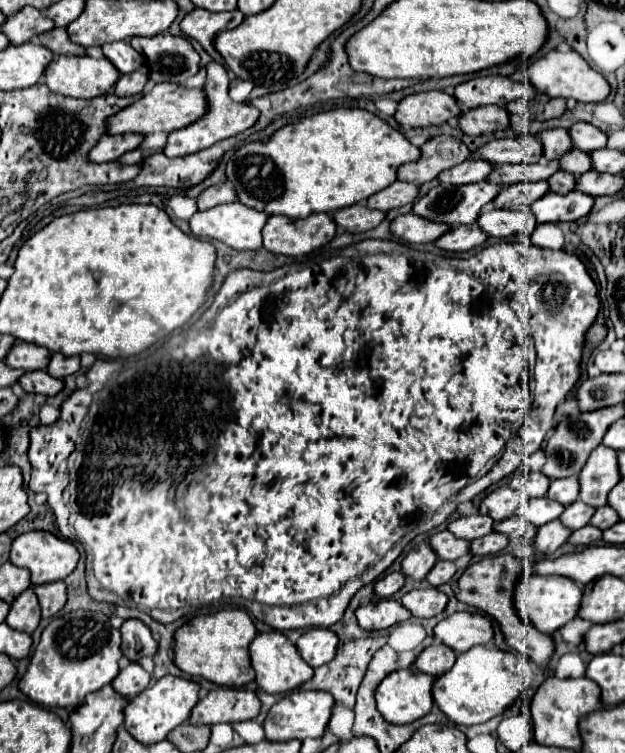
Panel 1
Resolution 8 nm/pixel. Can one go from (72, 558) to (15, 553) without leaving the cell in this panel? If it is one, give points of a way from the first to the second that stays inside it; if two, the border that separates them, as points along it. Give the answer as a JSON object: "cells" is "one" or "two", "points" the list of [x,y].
{"cells":"one","points":[[49,550],[15,560]]}

